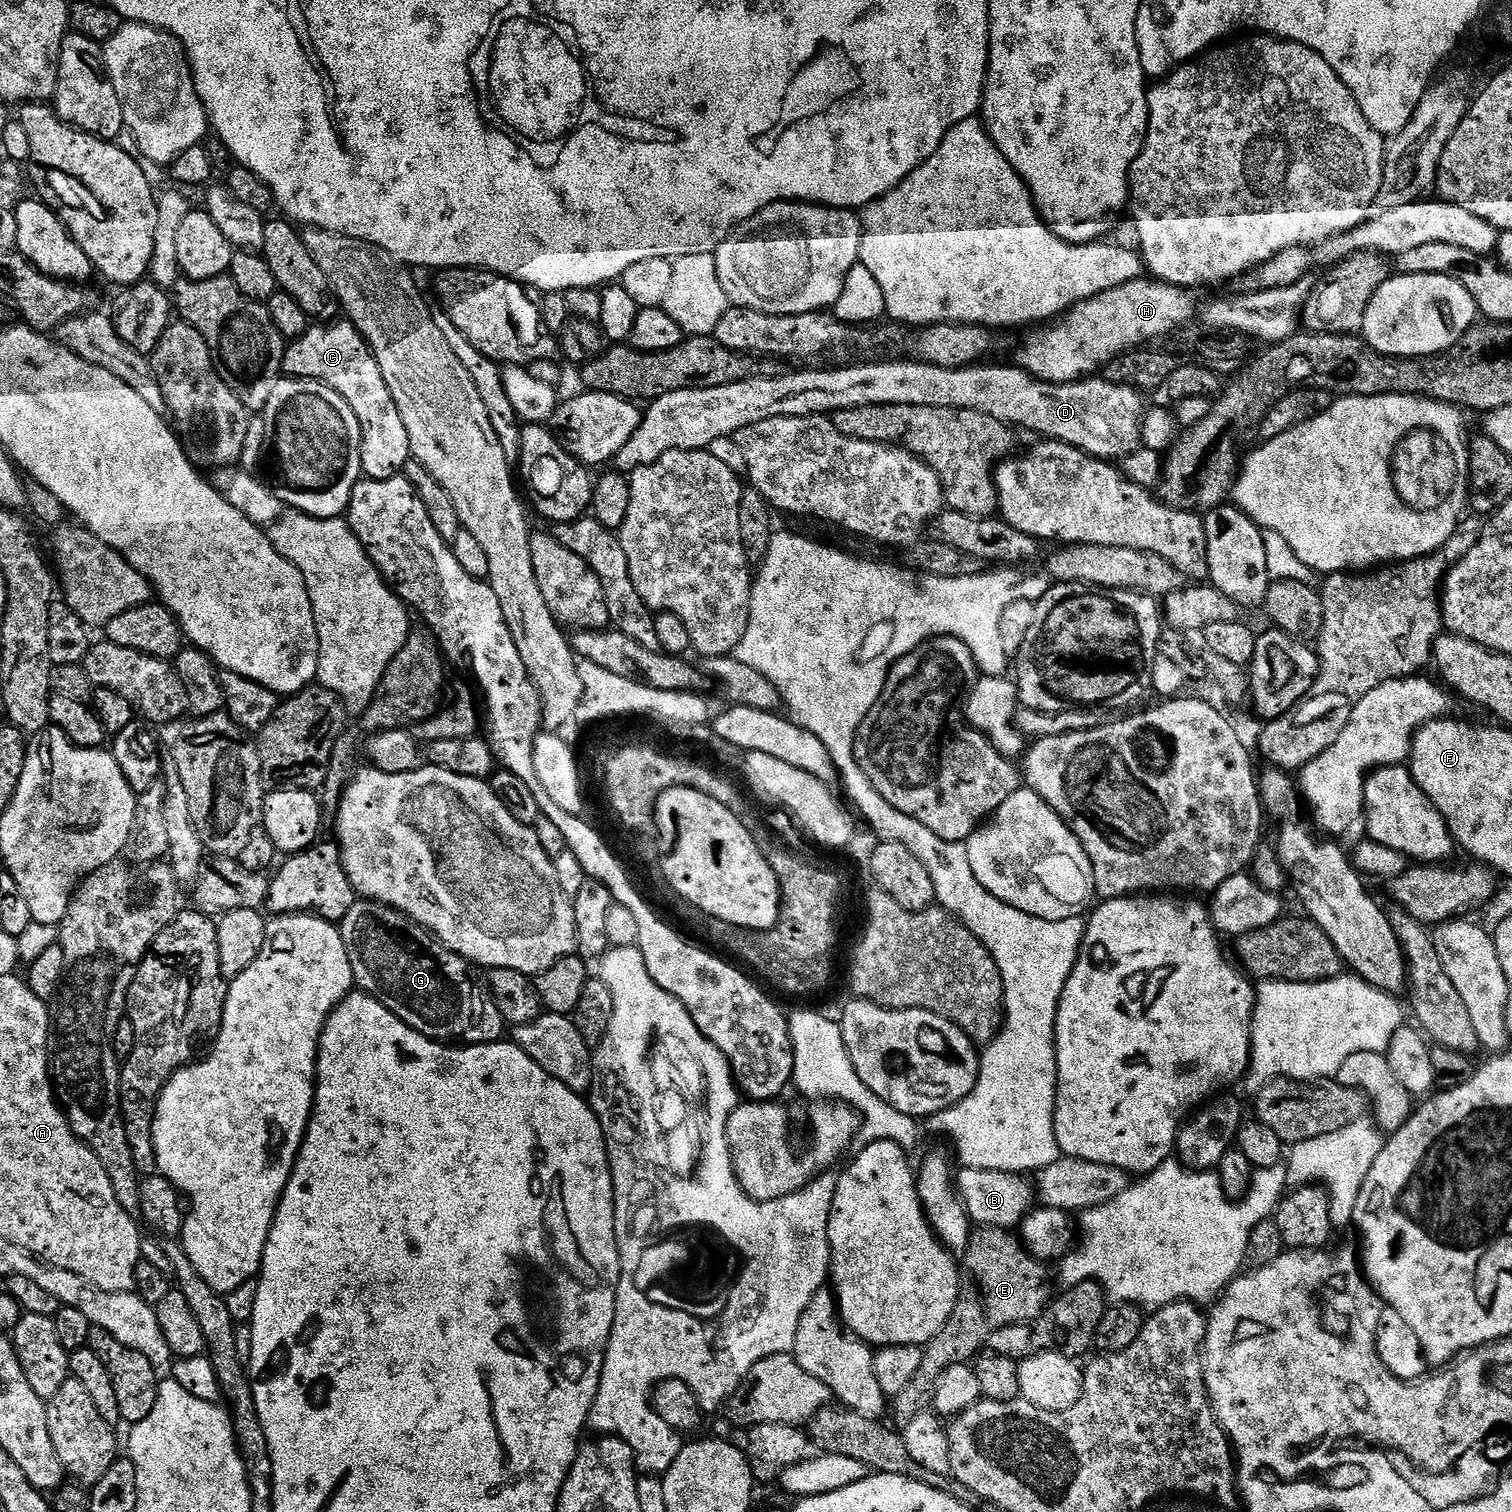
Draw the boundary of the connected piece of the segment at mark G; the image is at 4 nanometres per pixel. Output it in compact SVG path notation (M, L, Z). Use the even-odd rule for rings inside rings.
M363 898L357 899L354 906L350 906L350 910L346 914L346 918L339 921L338 927L342 938L344 939L344 945L346 946L346 954L350 958L352 963L352 978L358 985L359 991L366 992L368 995L373 996L376 1001L382 1006L386 1006L386 1010L390 1010L399 1020L406 1022L406 1026L410 1026L418 1034L422 1034L426 1038L435 1040L437 1044L445 1046L467 1046L470 1044L499 1044L505 1039L504 1031L506 1031L506 1025L504 1022L503 1014L498 1010L498 1006L492 999L486 998L485 993L472 985L472 976L470 971L470 965L468 961L463 960L457 952L452 952L445 944L441 944L431 932L420 927L420 925L409 919L408 916L403 916L396 908L391 908L385 904L380 904L376 900L366 900Z

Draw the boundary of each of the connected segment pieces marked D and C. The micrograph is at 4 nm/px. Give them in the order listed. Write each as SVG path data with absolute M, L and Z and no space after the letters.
M899 358L900 360L876 360L873 364L852 364L849 368L816 368L820 366L808 366L805 372L785 371L782 376L755 376L753 380L746 382L734 382L730 386L714 386L713 388L699 388L698 390L678 390L674 394L662 394L656 400L651 401L647 405L646 411L643 413L638 430L634 430L634 438L630 438L630 442L626 442L626 446L622 446L622 450L616 455L614 464L619 471L630 474L635 468L642 466L650 466L654 462L658 462L658 458L662 458L662 454L666 454L670 450L686 450L687 452L698 452L707 450L709 446L718 438L726 438L727 436L735 437L738 430L742 430L746 426L754 426L754 422L766 422L766 418L794 418L795 416L823 416L831 414L838 410L850 410L858 406L938 406L939 408L953 408L954 410L974 410L983 416L994 418L998 422L1011 426L1013 429L1025 428L1028 432L1037 432L1040 438L1049 440L1059 440L1061 444L1069 444L1075 448L1079 448L1081 452L1087 452L1088 455L1097 458L1123 458L1135 448L1141 447L1140 441L1140 423L1146 413L1146 405L1144 406L1141 393L1135 388L1126 388L1124 386L1114 386L1110 382L1106 382L1102 378L1085 378L1083 380L1075 380L1069 384L1046 384L1043 380L1038 380L1034 376L1029 376L1022 368L1013 366L1013 368L1002 368L992 364L993 362L981 362L973 364L971 368L942 368L940 366L930 366L929 364L919 364L916 360L907 358Z
M340 318L323 326L309 327L285 347L282 372L288 378L322 382L346 398L362 430L362 473L367 479L385 480L405 471L404 467L412 460L406 422L402 422L402 414L398 414L398 406L364 335L351 320Z

